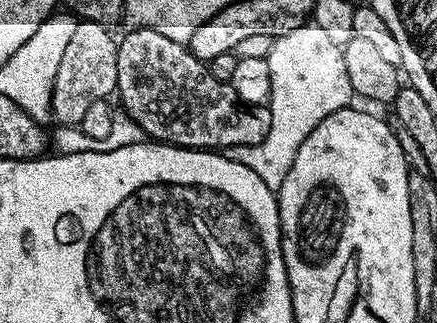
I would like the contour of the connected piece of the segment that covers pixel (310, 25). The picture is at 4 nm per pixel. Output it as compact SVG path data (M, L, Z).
M312 20L296 30L291 30L290 34L276 37L271 54L266 57L266 60L271 76L271 92L267 105L272 114L271 130L267 138L263 138L263 142L236 148L235 158L243 162L243 166L255 170L255 174L259 174L259 178L263 178L263 182L267 182L269 188L276 190L283 186L283 178L287 178L287 170L291 170L295 162L295 154L299 154L299 146L303 146L311 130L331 114L348 107L355 93L347 75L347 66L344 65L342 47L331 41L331 38Z

